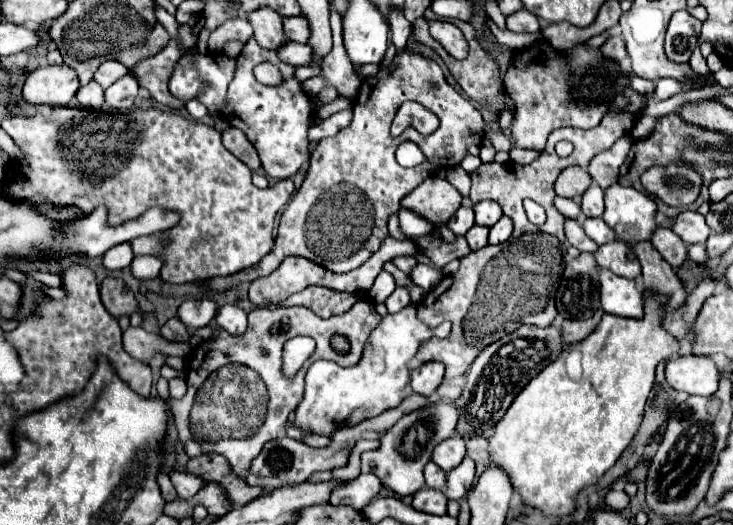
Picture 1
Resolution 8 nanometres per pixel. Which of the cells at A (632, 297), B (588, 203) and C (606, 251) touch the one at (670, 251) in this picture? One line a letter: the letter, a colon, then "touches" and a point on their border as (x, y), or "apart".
A: apart
B: apart
C: apart

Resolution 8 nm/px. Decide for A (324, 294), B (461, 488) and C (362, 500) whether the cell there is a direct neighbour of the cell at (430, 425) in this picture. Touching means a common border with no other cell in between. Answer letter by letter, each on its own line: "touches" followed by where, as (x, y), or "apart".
A: apart
B: apart
C: touches (374, 475)

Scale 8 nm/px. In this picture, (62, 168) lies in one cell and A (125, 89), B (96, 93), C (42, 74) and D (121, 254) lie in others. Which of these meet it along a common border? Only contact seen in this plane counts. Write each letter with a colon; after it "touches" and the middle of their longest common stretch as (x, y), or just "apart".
A: touches (119, 109)
B: touches (89, 107)
C: touches (61, 105)
D: touches (132, 249)

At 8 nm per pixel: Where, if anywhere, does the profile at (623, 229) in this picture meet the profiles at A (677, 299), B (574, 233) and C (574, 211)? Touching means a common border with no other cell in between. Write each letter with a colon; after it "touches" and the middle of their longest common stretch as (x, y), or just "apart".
A: touches (639, 241)
B: apart
C: apart

